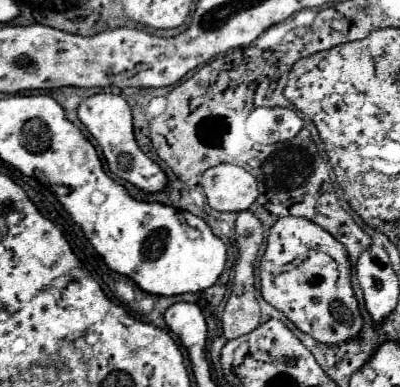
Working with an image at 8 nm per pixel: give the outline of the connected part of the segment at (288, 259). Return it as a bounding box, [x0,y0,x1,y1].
[259,217,363,345]

